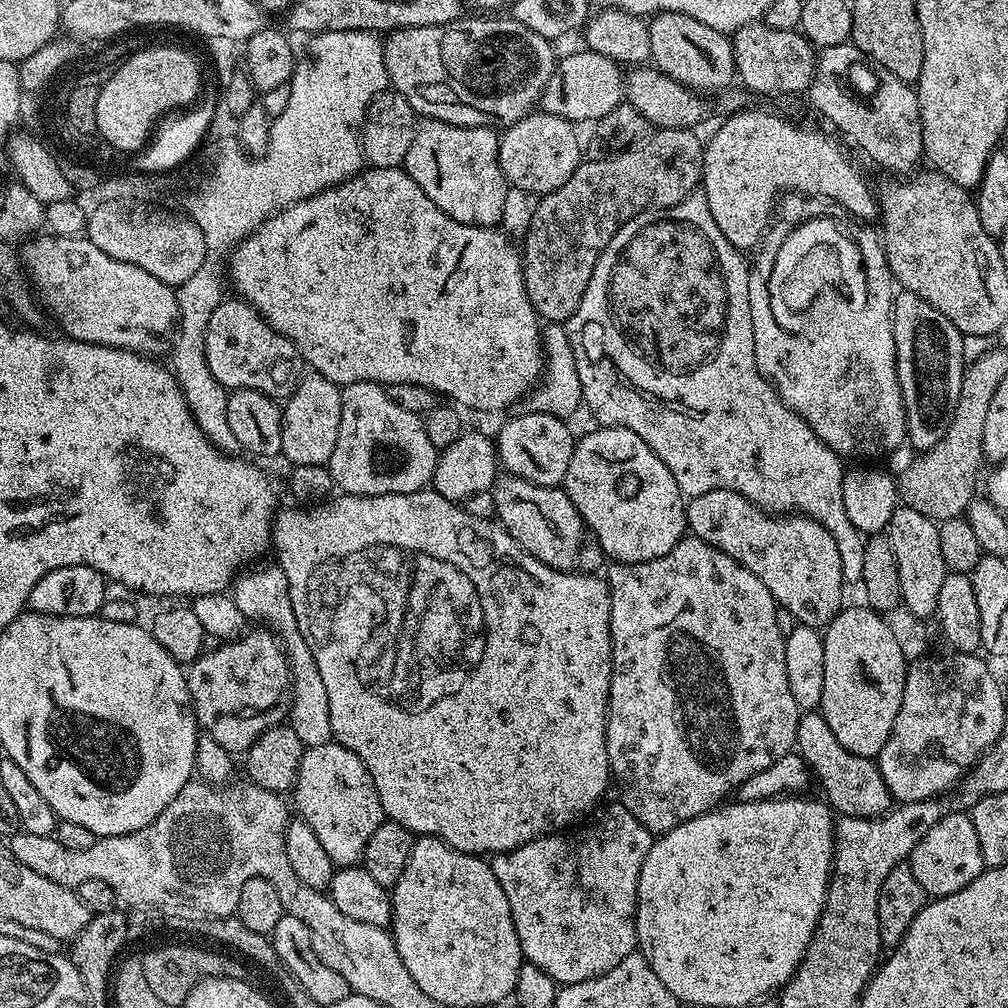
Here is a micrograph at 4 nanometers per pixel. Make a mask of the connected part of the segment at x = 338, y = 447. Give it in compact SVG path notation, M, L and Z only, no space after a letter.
M354 382L340 389L342 398L342 422L338 426L338 442L334 442L334 454L326 465L335 487L350 496L381 496L382 494L410 494L423 492L432 483L436 469L438 449L430 442L425 417L402 410L398 402L389 398L381 385L370 382Z

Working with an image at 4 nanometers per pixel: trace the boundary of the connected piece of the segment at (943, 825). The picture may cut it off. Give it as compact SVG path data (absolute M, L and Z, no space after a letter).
M953 810L926 833L926 838L914 846L910 857L914 878L918 878L922 890L935 898L954 894L962 886L970 886L978 878L985 866L982 862L982 846L978 846L978 833L974 831L971 815L964 810Z

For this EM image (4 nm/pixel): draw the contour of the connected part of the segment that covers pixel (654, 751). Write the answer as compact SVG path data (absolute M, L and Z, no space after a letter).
M685 534L676 543L674 550L670 550L670 554L662 554L662 558L654 558L650 562L642 562L641 564L621 564L616 562L611 567L607 569L607 572L609 572L606 572L608 593L612 599L610 602L612 681L610 682L610 690L608 691L608 767L611 775L614 777L615 787L616 784L620 787L620 796L618 796L619 803L624 804L626 810L630 810L630 814L634 814L634 818L638 818L638 822L642 822L642 826L646 826L648 832L663 834L674 830L674 826L678 826L690 818L698 818L702 814L712 811L713 808L723 805L735 793L736 787L742 782L746 782L746 778L758 774L758 770L766 770L766 766L774 766L774 762L778 762L778 758L782 758L787 752L793 751L796 747L796 731L798 730L798 722L800 721L802 711L795 704L794 697L790 694L790 689L787 685L786 650L784 649L785 633L783 631L780 632L780 620L776 617L778 605L775 598L770 594L770 590L766 590L766 586L762 586L759 578L754 578L754 574L750 574L750 570L746 570L746 566L734 562L734 558L722 554L722 550L718 550L714 546L702 542L696 536Z

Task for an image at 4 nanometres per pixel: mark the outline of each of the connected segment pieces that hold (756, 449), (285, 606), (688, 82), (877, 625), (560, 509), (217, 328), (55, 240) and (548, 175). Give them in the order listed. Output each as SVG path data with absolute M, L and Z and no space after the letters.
M703 194L688 196L681 204L673 208L661 208L640 212L632 216L610 238L608 245L602 250L598 262L594 266L594 274L590 274L590 286L586 286L586 294L582 294L582 302L578 310L566 322L568 337L574 350L574 362L578 366L578 382L582 382L584 395L583 407L592 411L592 416L600 426L625 428L634 430L662 462L674 474L674 482L678 482L681 496L691 498L710 494L710 490L734 490L742 494L750 502L754 502L764 511L773 514L800 513L818 521L823 528L830 530L834 542L838 546L838 558L842 558L842 574L845 581L860 582L862 562L865 559L865 537L850 522L846 514L846 506L842 502L842 482L846 471L842 466L841 457L830 450L810 430L810 426L800 416L795 416L782 402L769 380L758 370L754 358L754 322L750 318L750 264L744 261L745 253L735 248L718 230L718 222L714 222L714 214L710 214L710 206Z
M275 562L263 564L249 567L243 574L237 575L230 594L234 602L238 602L238 610L242 610L245 621L259 622L280 641L292 679L292 706L288 710L287 723L294 730L294 734L298 734L305 748L322 746L332 740L330 698L326 695L318 662L314 662L314 654L310 654L310 646L306 646L306 638L302 638L302 630L298 630L298 618L294 618L294 606L290 602L286 574Z
M658 12L647 21L647 26L651 63L667 76L701 94L720 94L733 87L737 79L736 63L732 41L725 33L706 26L706 22L698 22L698 18L677 12Z
M869 606L848 607L841 607L840 613L822 632L825 648L825 681L818 711L826 718L826 726L834 730L834 738L838 738L838 742L842 742L842 746L850 750L850 754L876 758L879 757L882 746L886 746L886 738L890 738L894 718L898 718L898 706L902 706L902 690L908 673L908 664L897 645L897 639L893 637L887 619L881 613Z
M504 474L497 479L491 493L496 507L495 519L514 542L554 570L570 572L575 569L578 550L586 537L586 525L563 487L547 488Z
M221 299L214 314L210 314L210 322L206 326L206 362L210 366L210 374L214 374L214 378L218 378L218 382L222 382L222 386L229 390L245 388L258 390L273 398L287 398L302 379L302 357L299 350L294 342L290 342L290 338L275 332L247 300L235 299Z
M40 234L35 238L29 239L23 247L24 246L24 250L22 248L22 264L26 269L27 279L30 281L35 295L38 297L39 303L46 309L47 315L49 317L52 315L53 318L60 323L60 328L64 331L61 333L63 333L65 337L81 340L87 344L101 344L102 346L110 346L111 348L124 348L128 352L139 352L142 356L150 356L153 358L163 357L163 352L165 355L165 353L169 351L180 322L180 311L178 310L178 298L176 297L175 287L160 281L152 274L148 274L146 270L140 269L136 265L131 265L130 262L122 262L117 260L117 258L110 257L110 255L103 253L102 250L98 250L98 248L94 246L94 243L83 235L53 236L51 234Z
M533 110L526 118L509 124L499 133L500 165L505 180L513 189L521 188L524 192L543 194L558 190L582 162L576 128L573 121L543 110Z

